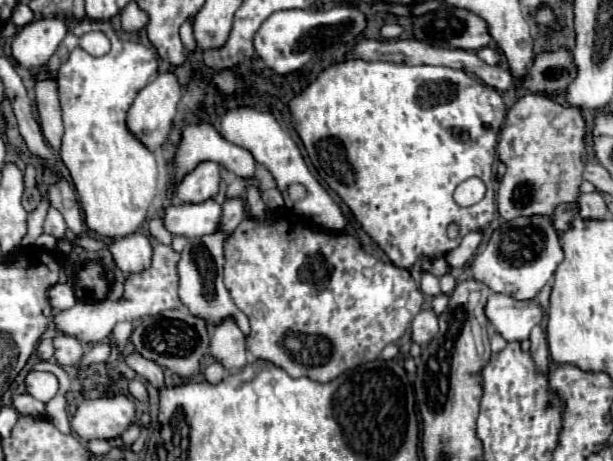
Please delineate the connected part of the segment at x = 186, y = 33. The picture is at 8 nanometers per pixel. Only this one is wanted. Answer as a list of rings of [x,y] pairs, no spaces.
[[[184,23],[184,25],[182,25],[182,29],[180,29],[180,39],[182,39],[182,43],[184,43],[184,47],[186,47],[188,51],[196,51],[196,39],[194,39],[194,35],[192,35],[192,25],[190,25],[190,23]]]

